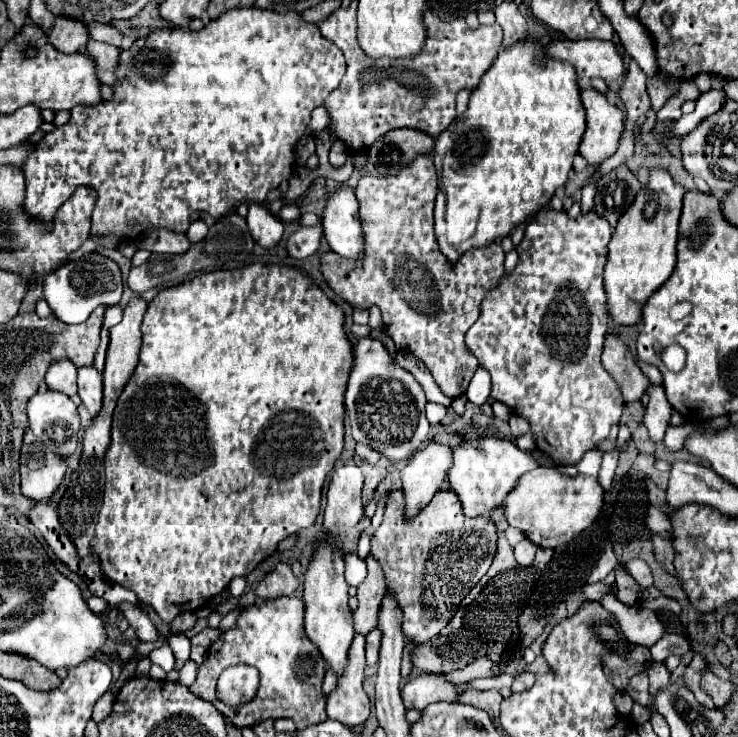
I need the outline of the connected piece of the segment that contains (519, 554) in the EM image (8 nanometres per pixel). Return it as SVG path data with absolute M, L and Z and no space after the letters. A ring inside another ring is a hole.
M522 540L522 542L514 548L516 562L518 562L520 566L531 566L534 562L536 550L538 550L536 544L532 544L530 540Z

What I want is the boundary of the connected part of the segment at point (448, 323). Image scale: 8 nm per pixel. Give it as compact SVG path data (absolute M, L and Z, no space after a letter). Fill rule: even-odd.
M418 156L396 176L362 176L356 186L356 198L360 202L360 222L366 238L364 258L354 262L334 252L328 252L322 254L322 272L326 276L326 282L354 308L364 310L376 304L382 312L384 326L396 342L396 346L400 350L410 350L414 356L418 356L432 372L440 390L450 398L458 398L466 392L474 372L480 366L476 356L470 350L466 350L464 334L478 320L480 302L484 294L490 288L494 288L504 274L504 250L498 242L490 242L482 248L470 248L456 262L446 260L446 256L438 248L434 232L432 208L436 190L438 176L434 170L432 156Z

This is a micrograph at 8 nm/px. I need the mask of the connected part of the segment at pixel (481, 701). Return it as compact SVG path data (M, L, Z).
M468 690L468 692L464 692L458 698L458 702L474 706L474 708L480 708L480 710L486 710L492 718L498 718L502 696L496 690L486 690L486 692L482 692L482 690Z

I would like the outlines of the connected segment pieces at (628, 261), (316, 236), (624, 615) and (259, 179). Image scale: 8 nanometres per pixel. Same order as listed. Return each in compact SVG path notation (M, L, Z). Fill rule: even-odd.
M652 170L650 182L622 214L608 244L604 266L604 290L608 314L618 326L636 326L642 320L642 308L652 292L670 278L676 264L678 218L682 210L684 188L674 184L666 170Z
M302 226L298 232L294 232L290 238L288 238L288 254L292 258L308 258L310 254L314 254L318 248L320 248L320 238L322 238L324 230L322 226Z
M624 604L624 610L618 614L618 622L628 642L648 646L648 648L668 634L666 626L658 620L656 612L646 610L646 608Z
M236 8L230 10L208 26L198 32L190 32L184 28L168 28L168 30L154 30L146 38L136 40L128 50L122 50L120 64L116 68L118 84L114 86L114 96L108 102L98 102L94 106L78 106L72 110L68 124L58 126L54 132L46 134L42 142L36 144L34 154L24 162L22 170L26 176L26 202L24 208L28 214L40 218L42 222L50 224L56 210L70 198L70 194L80 186L92 186L98 192L98 202L92 214L92 234L106 236L106 248L116 248L120 240L134 240L148 228L168 228L172 232L186 232L190 226L192 212L208 212L212 218L222 218L228 212L228 204L232 202L248 202L248 204L262 204L266 194L276 190L282 180L290 180L296 168L296 144L308 132L310 114L314 108L322 106L326 96L338 88L342 76L346 72L342 50L326 40L314 22L302 20L296 12L270 12L262 8Z

